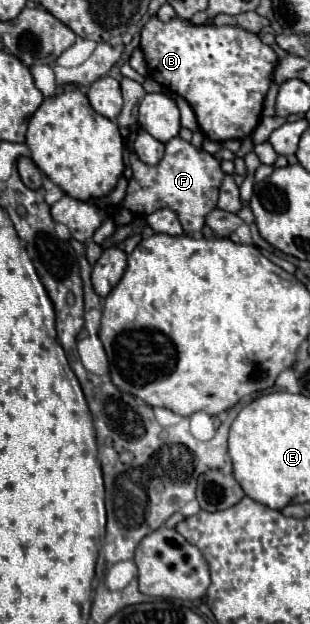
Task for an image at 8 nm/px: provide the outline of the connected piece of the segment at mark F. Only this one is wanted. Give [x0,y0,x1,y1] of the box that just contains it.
[122,137,224,233]

